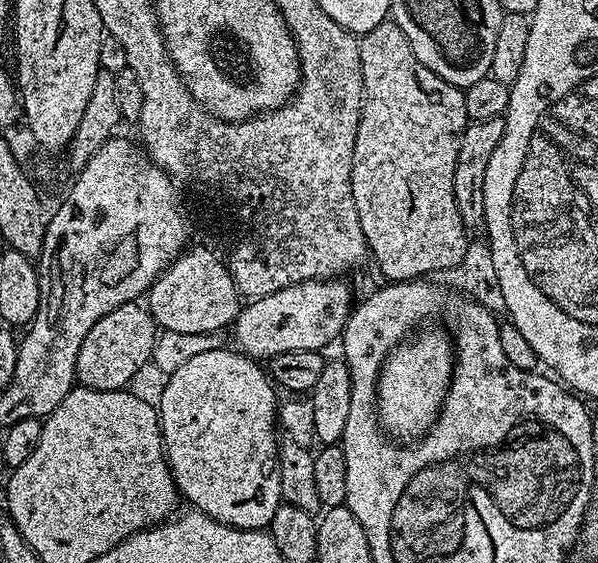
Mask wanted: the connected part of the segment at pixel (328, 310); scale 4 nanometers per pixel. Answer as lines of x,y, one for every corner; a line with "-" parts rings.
340,277
311,279
295,283
286,289
278,289
278,293
264,295
261,299
251,300
247,305
241,306
240,315
230,328
230,334
236,338
235,346
257,361
267,361
278,353
291,353
293,349
323,352
327,343
335,344
339,340
346,321
352,314
354,298
352,299
352,291
344,282
345,280

